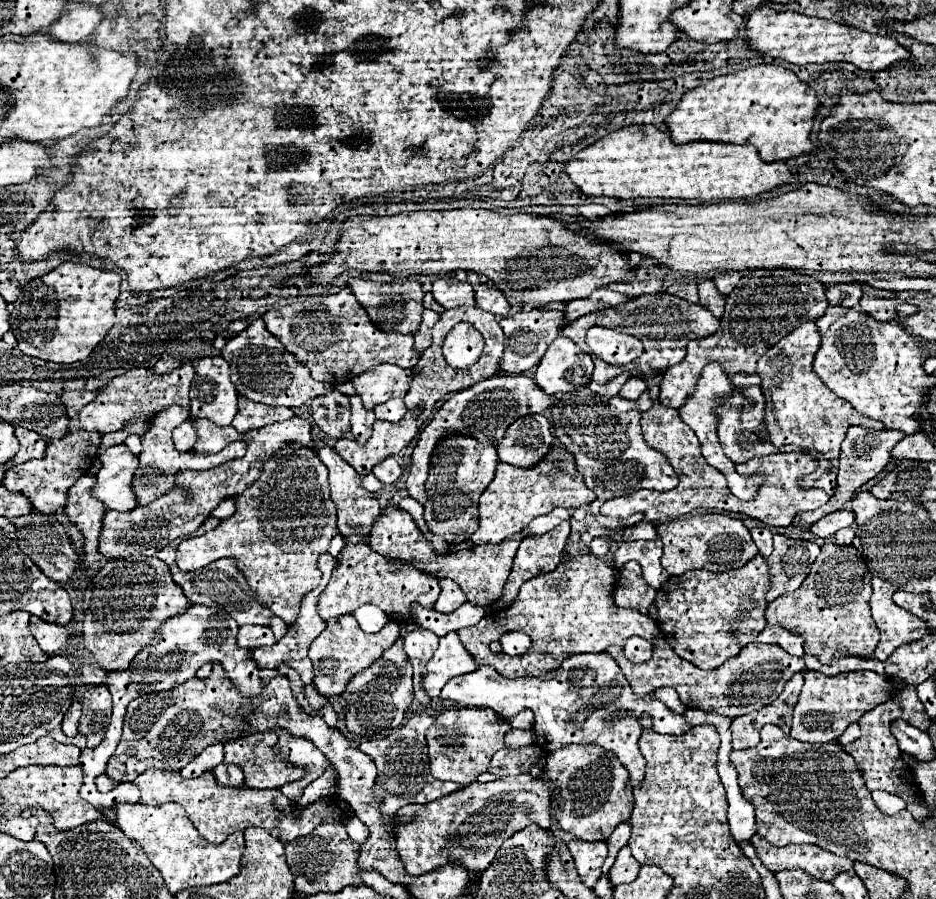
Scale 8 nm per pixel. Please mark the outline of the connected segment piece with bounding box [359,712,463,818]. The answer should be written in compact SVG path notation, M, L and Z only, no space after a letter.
M421 712L421 714L415 714L413 718L409 718L409 722L405 726L397 728L391 736L381 738L381 740L371 740L369 738L369 740L363 740L361 746L359 746L359 750L367 752L373 758L373 762L377 764L377 770L379 770L379 784L377 784L377 788L379 788L379 798L383 800L381 802L381 812L385 812L387 818L391 818L405 804L429 804L429 802L433 802L437 798L443 798L443 796L453 794L459 788L463 788L463 786L457 786L455 782L437 782L431 776L429 760L427 760L427 746L425 746L425 732L427 732L427 728L431 724L433 724L433 718L429 714L425 714L425 712Z

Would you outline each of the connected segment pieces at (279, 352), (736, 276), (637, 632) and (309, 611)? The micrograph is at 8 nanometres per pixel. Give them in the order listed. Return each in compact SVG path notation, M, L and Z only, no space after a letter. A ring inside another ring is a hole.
M261 318L251 322L247 330L233 336L221 348L221 358L231 368L231 382L235 384L237 392L249 400L263 402L267 406L299 408L305 402L313 400L315 396L321 396L333 390L331 384L313 380L309 374L309 368L293 360L293 356L285 350L285 346L281 346L281 342L265 330L265 322Z
M719 272L719 274L715 274L713 282L715 282L719 294L727 296L727 294L729 294L737 284L739 284L741 274L743 274L743 272Z
M591 554L569 558L569 562L561 562L553 572L525 582L509 608L485 616L471 628L461 628L457 632L459 640L477 664L491 666L505 678L541 676L543 672L557 670L573 654L603 652L611 644L623 646L629 636L641 636L651 642L653 634L657 634L657 624L641 612L617 608L609 596L613 584L613 568L601 558ZM507 632L529 634L533 638L531 650L523 656L491 652L489 644Z
M323 554L323 556L319 558L319 562L317 562L317 564L319 564L319 570L323 572L323 580L321 580L321 584L319 584L313 592L309 592L309 594L303 598L303 604L301 604L301 616L297 618L297 622L295 622L295 624L291 624L291 626L287 628L287 634L285 634L279 642L275 642L273 646L263 646L263 648L253 650L253 658L260 669L276 670L277 666L279 666L281 662L285 662L285 664L287 664L287 666L291 666L293 670L295 670L297 666L311 666L311 660L307 658L309 646L311 646L311 642L313 642L313 640L315 640L315 638L317 638L317 636L325 630L325 620L317 614L317 600L319 600L319 596L321 596L323 588L327 586L329 578L331 578L335 558L333 558L331 554Z

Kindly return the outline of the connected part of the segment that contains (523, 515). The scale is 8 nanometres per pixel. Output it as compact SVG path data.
M553 446L549 450L549 454L539 462L539 466L533 466L533 470L521 470L521 468L515 468L515 466L499 462L497 474L495 474L493 482L481 494L481 500L479 500L479 530L471 536L471 542L475 546L481 546L481 544L499 544L503 538L507 538L507 536L523 530L535 516L549 514L557 506L579 508L579 506L589 504L593 500L595 500L595 492L585 486L585 482L581 480L581 474L575 468L573 456L563 446Z

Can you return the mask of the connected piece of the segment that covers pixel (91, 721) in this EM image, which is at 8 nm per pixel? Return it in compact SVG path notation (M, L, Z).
M91 686L83 694L83 714L79 732L87 738L87 748L95 748L105 738L111 720L111 694L107 686Z

